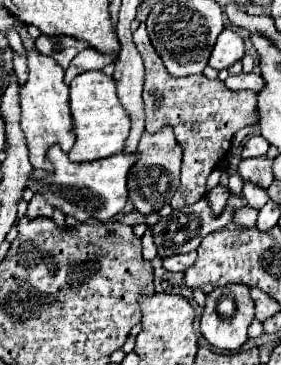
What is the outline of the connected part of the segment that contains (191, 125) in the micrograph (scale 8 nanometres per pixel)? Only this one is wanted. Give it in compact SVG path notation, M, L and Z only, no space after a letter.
M145 25L133 33L133 41L145 61L145 131L155 133L165 125L175 129L177 143L183 147L185 159L181 165L181 185L171 199L173 209L181 209L185 205L197 203L207 191L207 177L213 169L217 169L231 147L233 135L245 127L255 123L255 107L257 93L253 91L231 91L219 79L207 79L203 73L189 77L173 77L165 67L161 57L155 53Z

